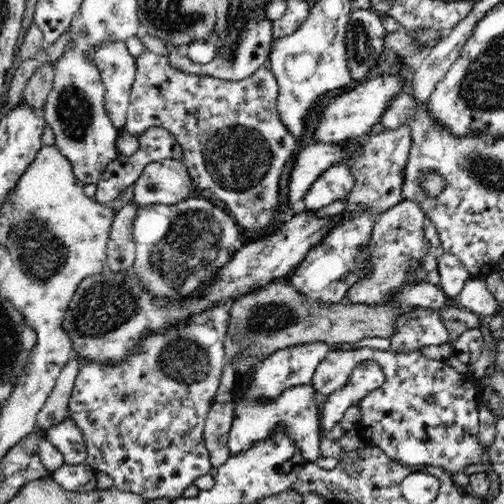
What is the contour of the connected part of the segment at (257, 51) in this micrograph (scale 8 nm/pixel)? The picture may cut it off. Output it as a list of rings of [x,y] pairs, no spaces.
[[[264,18],[254,23],[245,32],[242,32],[240,40],[236,44],[232,44],[226,52],[218,53],[218,56],[209,63],[196,64],[192,62],[188,57],[180,55],[176,45],[172,46],[172,43],[168,42],[165,42],[169,50],[169,54],[166,57],[172,68],[177,68],[182,72],[194,73],[198,76],[213,76],[227,81],[237,81],[254,74],[260,66],[268,63],[272,42],[272,23],[270,19]]]

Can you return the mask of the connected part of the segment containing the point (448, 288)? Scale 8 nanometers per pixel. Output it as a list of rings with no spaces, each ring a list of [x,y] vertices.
[[[443,252],[439,257],[437,268],[440,275],[438,287],[448,297],[458,297],[466,280],[472,277],[462,262],[448,252]]]

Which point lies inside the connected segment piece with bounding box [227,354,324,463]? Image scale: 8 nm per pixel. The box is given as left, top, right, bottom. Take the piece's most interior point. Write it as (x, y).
(296, 409)

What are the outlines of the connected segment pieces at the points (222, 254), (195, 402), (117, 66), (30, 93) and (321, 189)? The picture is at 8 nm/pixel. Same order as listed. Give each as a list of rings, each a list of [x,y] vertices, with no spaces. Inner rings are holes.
[[[206,194],[188,197],[178,204],[151,204],[140,207],[133,222],[135,261],[132,271],[152,297],[180,300],[192,293],[201,293],[221,266],[243,245],[241,229],[222,208],[213,205]]]
[[[230,302],[226,304],[216,304],[210,310],[192,316],[190,320],[186,320],[186,324],[176,324],[178,328],[170,328],[168,332],[155,334],[150,332],[148,336],[140,338],[139,350],[133,356],[127,357],[126,361],[119,361],[114,365],[102,365],[100,363],[88,362],[82,365],[77,375],[75,386],[69,400],[69,414],[74,424],[78,425],[78,429],[82,431],[84,440],[86,441],[87,459],[85,462],[91,466],[96,472],[104,472],[114,480],[114,488],[124,492],[132,492],[139,495],[144,500],[156,500],[158,498],[176,499],[183,497],[184,491],[193,484],[197,478],[209,473],[212,468],[210,463],[210,454],[206,445],[203,444],[202,431],[205,427],[207,415],[212,406],[212,401],[216,396],[219,388],[221,374],[226,362],[225,338],[227,328],[229,326],[229,310]]]
[[[122,40],[88,50],[88,59],[98,67],[105,86],[106,112],[120,131],[124,129],[130,106],[130,91],[137,67],[135,58]]]
[[[44,63],[38,67],[26,83],[23,94],[24,102],[34,111],[44,111],[49,92],[55,77],[55,63]]]
[[[333,164],[322,172],[304,195],[305,210],[317,212],[338,199],[348,200],[354,183],[355,178],[346,164]]]

